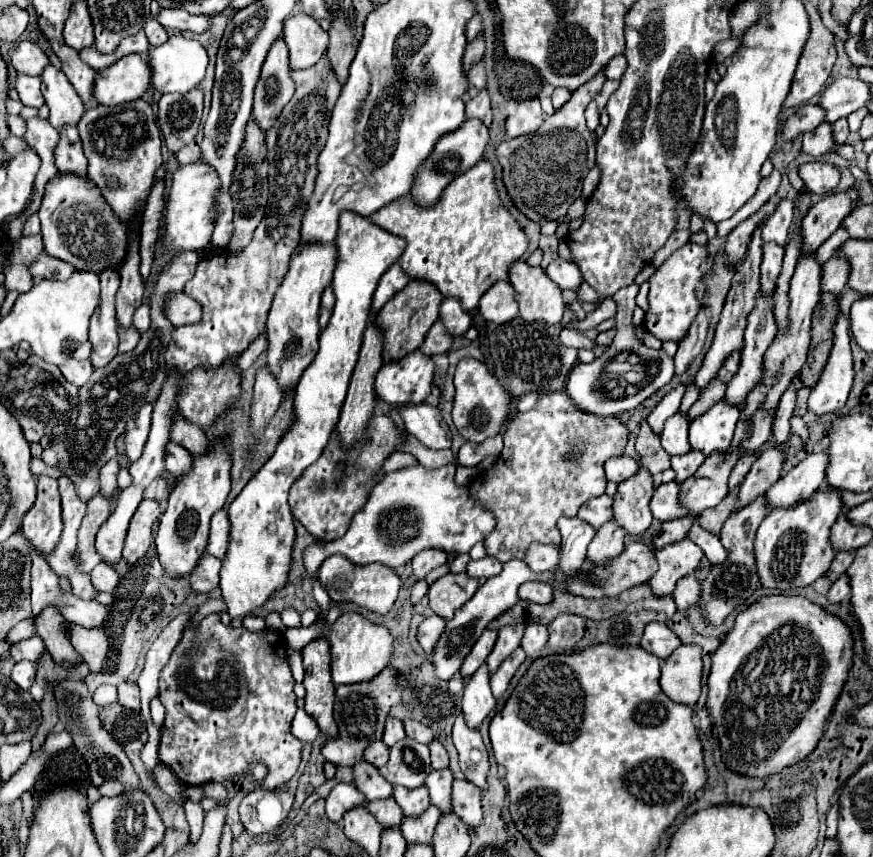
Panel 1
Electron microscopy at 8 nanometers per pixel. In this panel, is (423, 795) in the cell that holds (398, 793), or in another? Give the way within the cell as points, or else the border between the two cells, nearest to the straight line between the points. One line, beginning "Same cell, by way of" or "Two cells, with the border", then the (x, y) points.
Same cell, by way of (409, 801)

